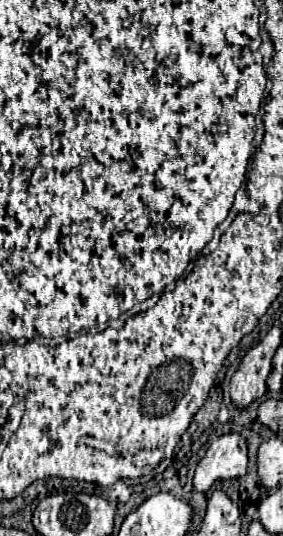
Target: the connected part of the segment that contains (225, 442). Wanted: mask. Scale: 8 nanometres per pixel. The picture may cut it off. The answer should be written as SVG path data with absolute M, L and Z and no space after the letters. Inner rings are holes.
M238 432L222 434L210 444L204 458L198 462L194 474L194 488L206 492L212 484L220 480L240 478L246 474L248 450L246 440Z

